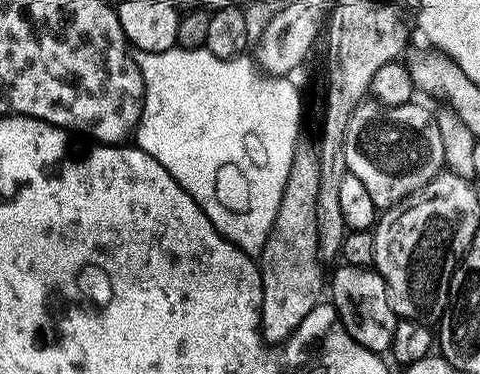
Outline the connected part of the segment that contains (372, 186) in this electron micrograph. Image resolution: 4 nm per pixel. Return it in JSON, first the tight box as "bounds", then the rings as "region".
{"bounds":[347,103,445,210],"region":[[[362,103],[351,115],[351,123],[347,123],[347,167],[355,175],[355,179],[363,182],[363,187],[367,187],[378,210],[392,210],[406,199],[420,194],[445,169],[443,142],[436,116],[417,104],[386,109],[373,103]]]}

